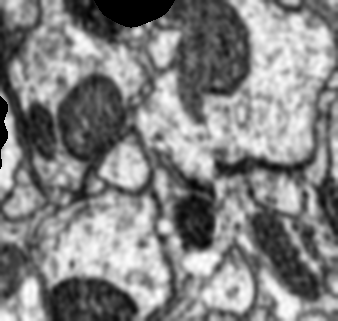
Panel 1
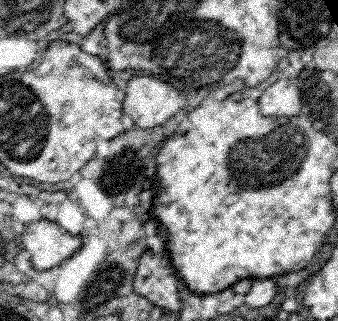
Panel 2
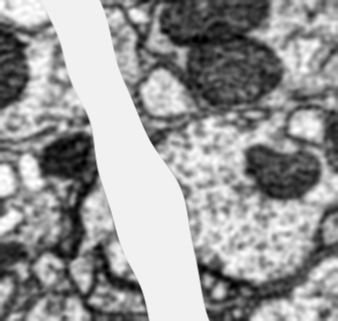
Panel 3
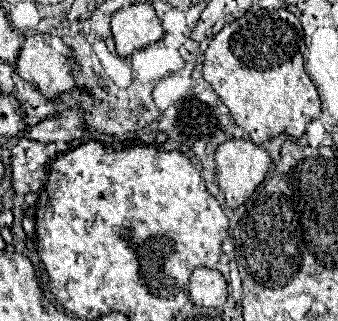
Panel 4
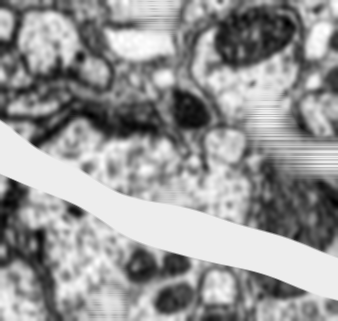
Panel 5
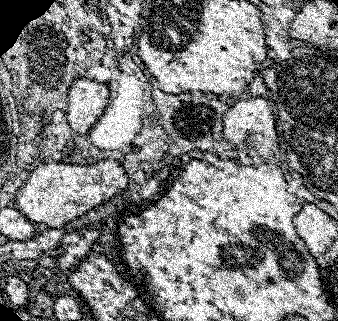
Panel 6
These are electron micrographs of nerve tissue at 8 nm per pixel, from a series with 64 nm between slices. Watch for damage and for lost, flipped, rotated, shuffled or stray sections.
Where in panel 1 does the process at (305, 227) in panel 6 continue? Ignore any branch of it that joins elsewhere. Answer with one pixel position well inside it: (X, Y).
(162, 44)

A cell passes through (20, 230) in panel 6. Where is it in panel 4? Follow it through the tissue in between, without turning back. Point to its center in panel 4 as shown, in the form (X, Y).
(4, 42)

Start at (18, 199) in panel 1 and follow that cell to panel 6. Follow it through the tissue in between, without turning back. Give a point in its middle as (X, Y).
(320, 21)

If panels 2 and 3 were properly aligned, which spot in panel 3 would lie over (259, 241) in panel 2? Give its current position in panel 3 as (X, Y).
(242, 242)

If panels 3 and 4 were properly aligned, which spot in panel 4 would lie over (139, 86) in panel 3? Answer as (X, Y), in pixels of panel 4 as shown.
(248, 139)

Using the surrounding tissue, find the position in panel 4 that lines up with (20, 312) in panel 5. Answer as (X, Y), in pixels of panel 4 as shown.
(17, 299)

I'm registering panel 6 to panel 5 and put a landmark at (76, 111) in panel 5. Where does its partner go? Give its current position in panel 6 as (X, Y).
(116, 216)

